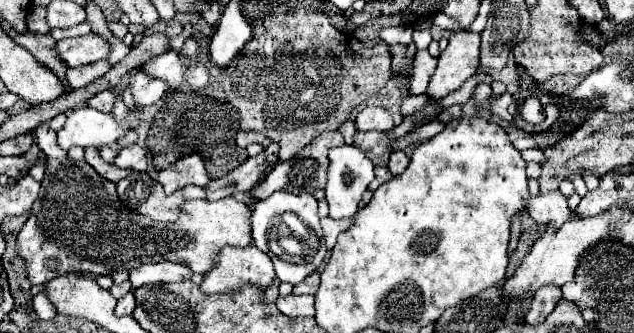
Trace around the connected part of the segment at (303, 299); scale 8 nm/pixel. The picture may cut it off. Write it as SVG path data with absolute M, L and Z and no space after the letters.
M291 293L287 297L277 297L275 305L283 315L289 315L289 317L313 317L313 313L315 313L311 295L297 297Z

